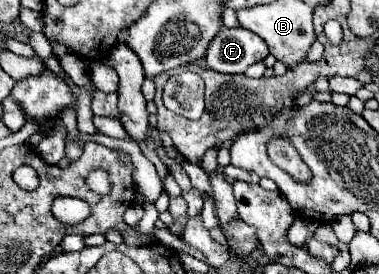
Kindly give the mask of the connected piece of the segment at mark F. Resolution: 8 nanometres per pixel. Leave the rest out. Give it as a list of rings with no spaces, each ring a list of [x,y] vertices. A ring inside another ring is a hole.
[[[222,28],[212,40],[206,62],[212,70],[224,74],[242,74],[250,64],[268,56],[266,42],[246,28]]]

